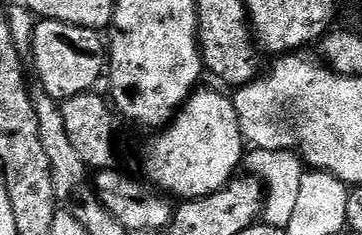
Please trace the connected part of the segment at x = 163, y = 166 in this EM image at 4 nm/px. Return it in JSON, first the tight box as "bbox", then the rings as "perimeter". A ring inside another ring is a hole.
{"bbox":[143,88,245,199],"perimeter":[[[196,88],[195,92],[187,98],[177,110],[170,125],[158,130],[155,137],[143,149],[143,173],[152,186],[158,187],[162,192],[175,199],[190,199],[204,197],[224,189],[236,176],[235,168],[242,166],[245,161],[245,142],[243,133],[237,123],[235,102],[230,96],[218,93],[215,89]]]}

